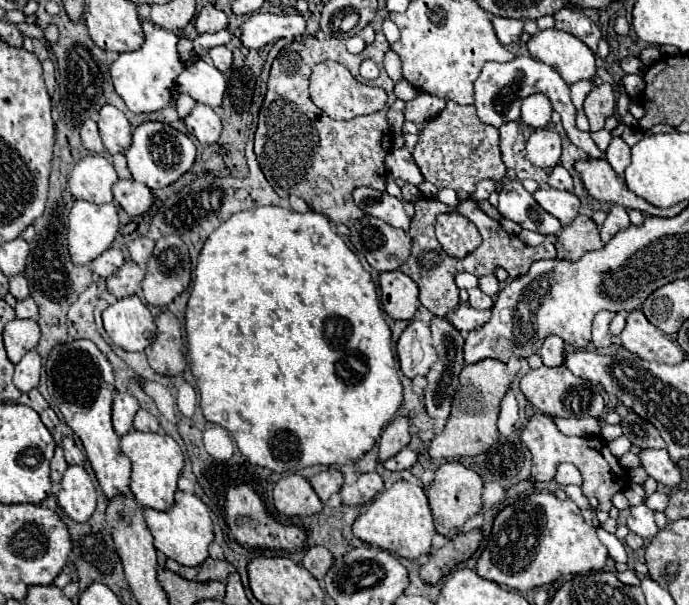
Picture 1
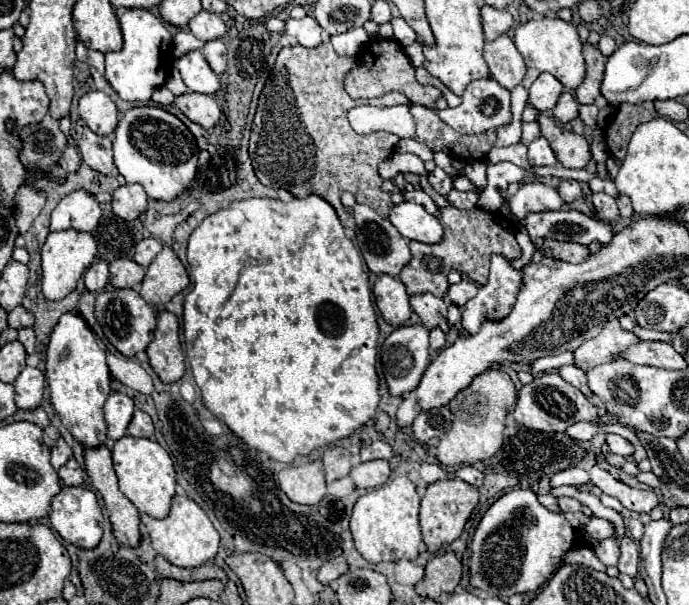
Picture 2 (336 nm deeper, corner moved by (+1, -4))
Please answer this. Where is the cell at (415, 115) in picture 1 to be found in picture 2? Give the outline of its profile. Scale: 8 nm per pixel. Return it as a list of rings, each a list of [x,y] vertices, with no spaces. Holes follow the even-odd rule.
[[[412,106],[412,116],[416,120],[414,140],[424,142],[432,152],[442,150],[450,158],[464,158],[464,162],[480,160],[492,150],[496,140],[494,130],[482,134],[460,134],[448,128],[434,110],[424,106]]]

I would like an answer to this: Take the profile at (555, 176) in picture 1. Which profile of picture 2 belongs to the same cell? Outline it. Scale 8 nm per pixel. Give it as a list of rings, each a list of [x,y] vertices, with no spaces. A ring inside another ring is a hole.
[[[562,180],[560,186],[558,186],[558,192],[560,192],[562,200],[568,202],[568,204],[582,196],[582,188],[580,188],[580,184],[576,180]]]

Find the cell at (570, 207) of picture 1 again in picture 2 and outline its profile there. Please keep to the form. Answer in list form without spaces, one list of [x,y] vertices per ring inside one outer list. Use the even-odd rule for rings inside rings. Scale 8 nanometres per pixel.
[[[526,182],[520,186],[516,194],[506,198],[510,214],[516,220],[522,220],[530,212],[548,212],[548,210],[560,210],[564,200],[560,198],[558,190],[552,186],[546,186],[542,182]]]

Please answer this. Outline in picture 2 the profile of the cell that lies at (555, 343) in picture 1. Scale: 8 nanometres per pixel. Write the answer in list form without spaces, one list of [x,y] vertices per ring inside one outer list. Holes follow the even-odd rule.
[[[562,366],[562,368],[560,368],[560,376],[562,376],[566,382],[570,382],[572,386],[576,386],[584,396],[592,398],[592,392],[590,392],[590,388],[588,388],[588,384],[586,384],[586,374],[584,374],[578,366]]]

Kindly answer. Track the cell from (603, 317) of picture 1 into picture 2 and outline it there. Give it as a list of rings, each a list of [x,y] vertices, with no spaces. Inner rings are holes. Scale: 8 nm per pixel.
[[[612,320],[602,328],[602,332],[596,338],[584,340],[584,344],[574,350],[576,366],[588,372],[596,364],[610,362],[618,352],[622,352],[624,348],[630,348],[636,342],[638,338],[632,332],[622,330],[618,320]]]

